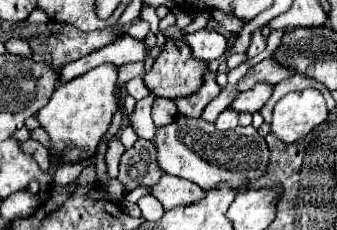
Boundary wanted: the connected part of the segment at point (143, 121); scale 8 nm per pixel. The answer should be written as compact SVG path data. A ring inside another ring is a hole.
M150 95L150 97L138 101L134 113L128 115L128 125L136 131L138 139L146 139L146 141L150 141L150 139L154 137L154 129L156 129L156 125L154 125L152 115L150 115L150 109L152 109L154 99L156 99L156 97Z

